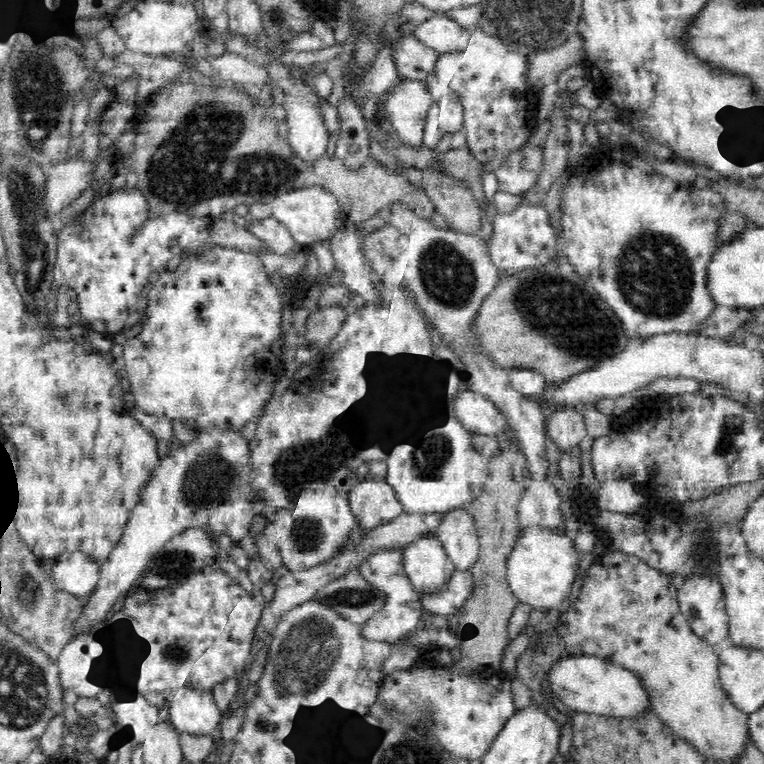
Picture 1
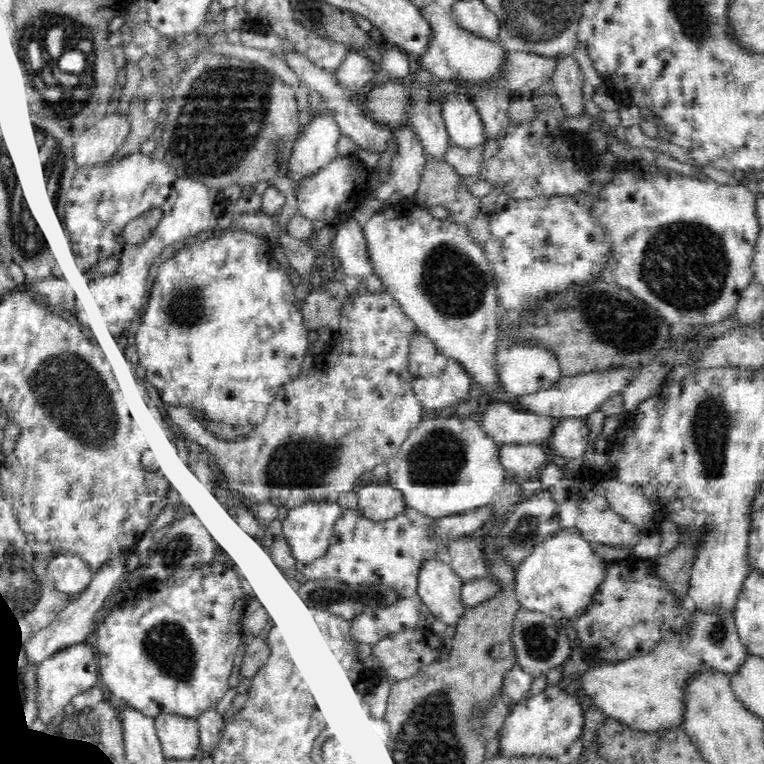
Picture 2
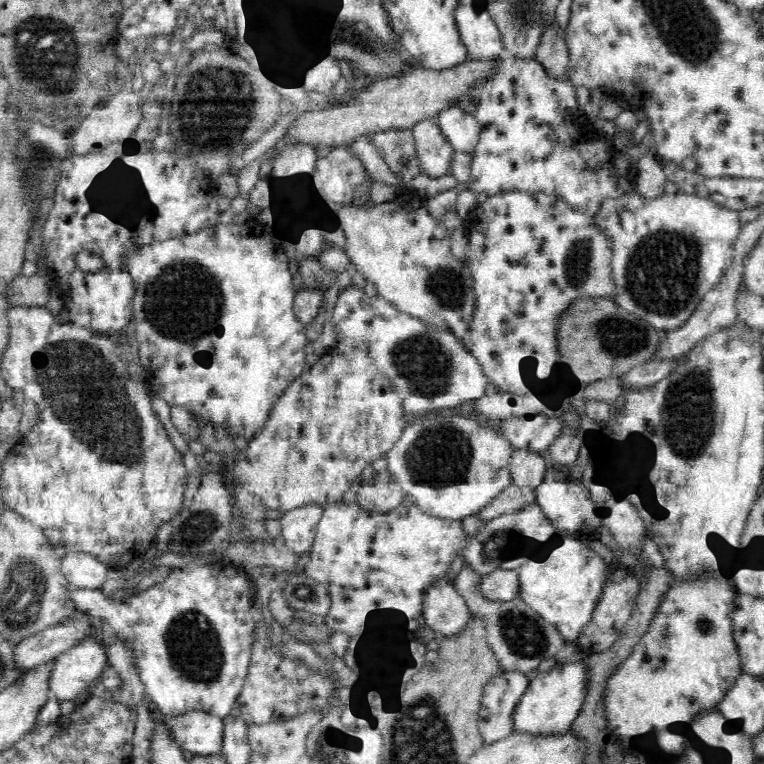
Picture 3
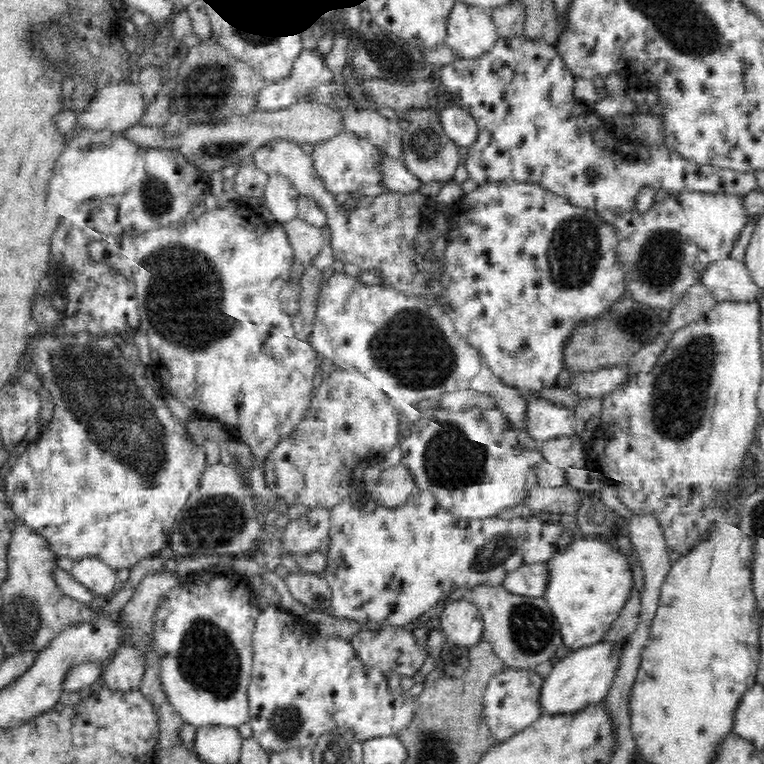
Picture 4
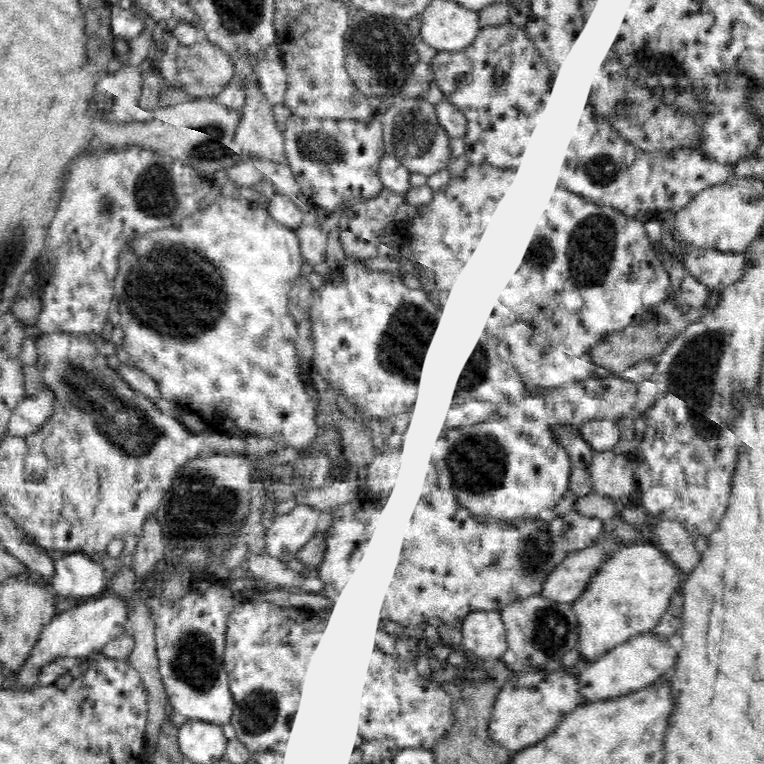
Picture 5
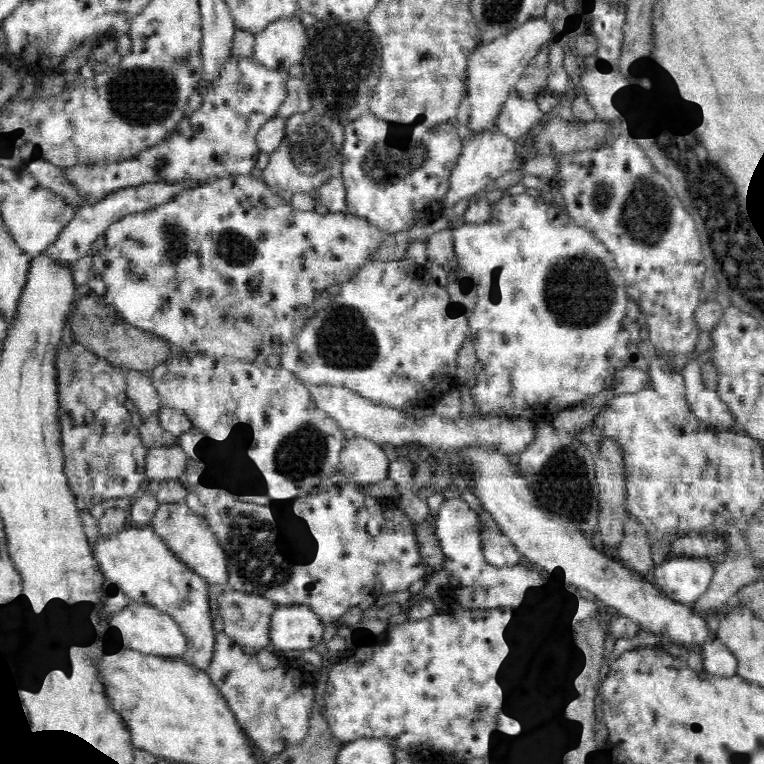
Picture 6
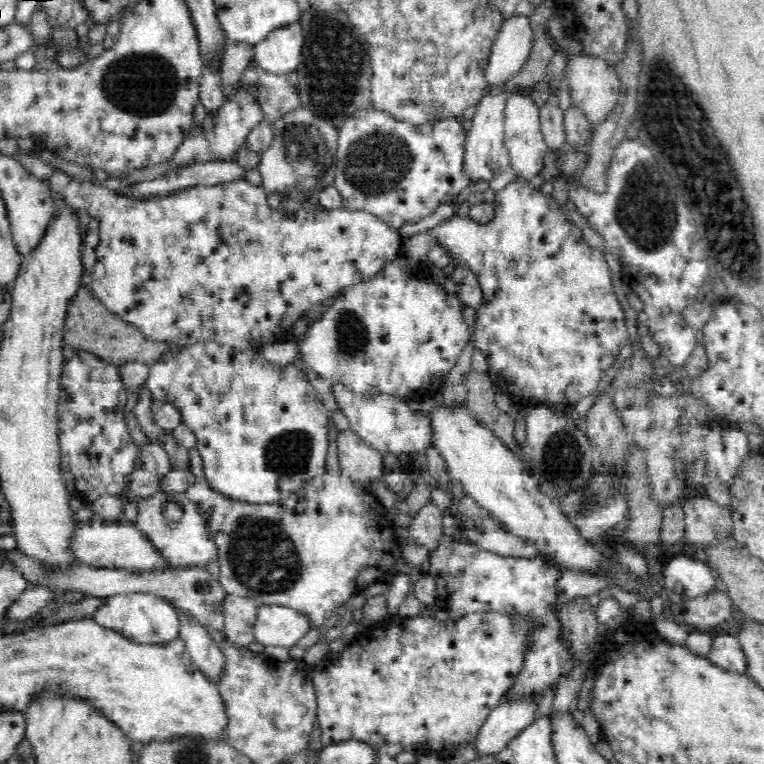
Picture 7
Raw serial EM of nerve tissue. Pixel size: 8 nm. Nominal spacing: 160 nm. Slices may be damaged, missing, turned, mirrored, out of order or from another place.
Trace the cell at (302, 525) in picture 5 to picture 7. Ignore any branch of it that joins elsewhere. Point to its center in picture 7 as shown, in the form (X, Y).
(470, 581)

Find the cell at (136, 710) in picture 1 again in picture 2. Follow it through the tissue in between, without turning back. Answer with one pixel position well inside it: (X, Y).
(144, 755)

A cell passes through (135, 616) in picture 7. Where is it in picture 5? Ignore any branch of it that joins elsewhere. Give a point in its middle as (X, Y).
(648, 657)

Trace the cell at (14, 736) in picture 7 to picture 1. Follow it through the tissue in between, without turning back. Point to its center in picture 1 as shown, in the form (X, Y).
(752, 678)

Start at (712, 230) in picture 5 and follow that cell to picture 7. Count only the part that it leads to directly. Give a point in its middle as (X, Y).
(26, 199)

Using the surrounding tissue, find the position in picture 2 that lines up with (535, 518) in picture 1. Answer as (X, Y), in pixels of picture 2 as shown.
(538, 524)

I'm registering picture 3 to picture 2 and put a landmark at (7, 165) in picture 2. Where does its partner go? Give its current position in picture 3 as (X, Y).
(17, 160)

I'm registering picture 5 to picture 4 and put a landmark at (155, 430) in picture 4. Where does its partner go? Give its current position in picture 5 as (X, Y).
(140, 425)

